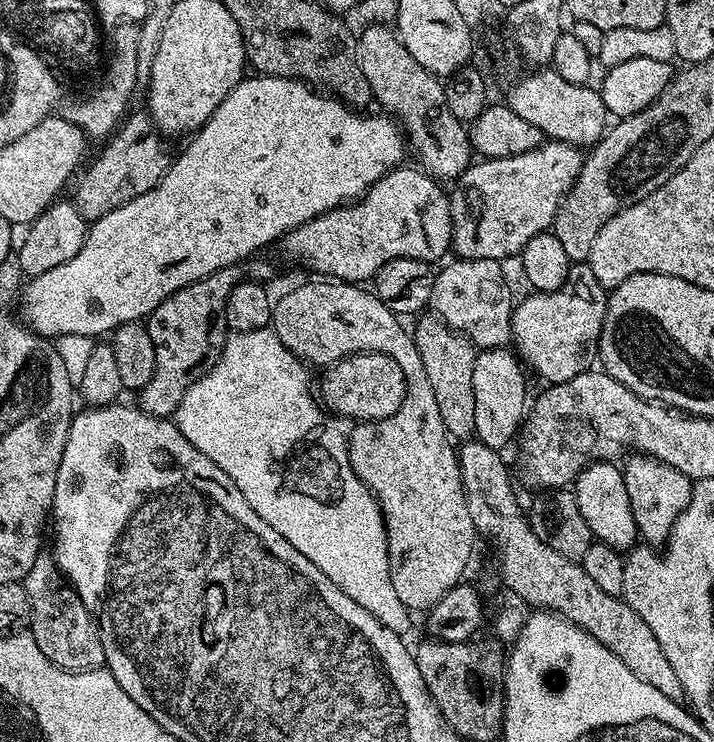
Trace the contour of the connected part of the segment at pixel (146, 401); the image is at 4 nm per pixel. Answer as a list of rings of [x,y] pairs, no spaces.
[[[243,263],[232,264],[218,270],[182,290],[178,290],[166,302],[162,302],[147,317],[146,327],[156,347],[154,378],[139,389],[138,406],[151,416],[171,417],[177,410],[186,392],[208,373],[224,352],[230,329],[226,322],[228,295],[236,286],[244,283],[246,273]]]

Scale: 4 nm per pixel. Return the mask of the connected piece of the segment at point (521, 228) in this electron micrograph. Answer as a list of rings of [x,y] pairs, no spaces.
[[[548,140],[538,150],[520,153],[512,157],[494,157],[481,159],[469,164],[464,172],[462,183],[464,192],[451,193],[452,230],[457,237],[469,236],[476,240],[475,258],[490,258],[508,262],[508,259],[519,257],[524,251],[526,242],[539,232],[547,232],[556,223],[556,213],[584,164],[581,149],[575,144],[564,144],[560,140]]]

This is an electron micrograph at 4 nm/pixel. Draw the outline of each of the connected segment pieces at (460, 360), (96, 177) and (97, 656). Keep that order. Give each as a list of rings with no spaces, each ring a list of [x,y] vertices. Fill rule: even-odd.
[[[424,314],[414,327],[416,349],[426,366],[426,376],[434,389],[438,401],[438,412],[442,414],[444,429],[449,437],[464,442],[475,433],[474,426],[474,358],[477,349],[471,340],[449,328],[439,316]]]
[[[136,111],[128,114],[111,139],[101,147],[105,148],[101,150],[100,157],[89,166],[88,173],[79,177],[80,189],[74,195],[74,203],[89,222],[146,194],[146,190],[153,188],[168,173],[174,159],[173,153],[168,153],[169,141],[156,128],[152,117],[147,111]]]
[[[42,554],[34,562],[34,566],[30,566],[30,574],[24,576],[22,583],[30,598],[30,635],[34,642],[38,642],[38,650],[42,650],[42,654],[46,654],[52,664],[57,664],[68,672],[90,672],[93,668],[104,668],[100,627],[56,565],[55,559],[51,555]]]

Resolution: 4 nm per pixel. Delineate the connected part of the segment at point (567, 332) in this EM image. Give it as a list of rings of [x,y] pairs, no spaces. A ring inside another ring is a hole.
[[[587,262],[573,263],[568,269],[566,282],[557,292],[533,291],[528,295],[532,296],[526,297],[521,304],[519,301],[512,313],[512,340],[519,359],[529,369],[532,367],[548,384],[561,384],[589,371],[598,360],[600,335],[608,305],[608,292],[600,285],[598,278],[594,278],[594,270],[590,270]]]

